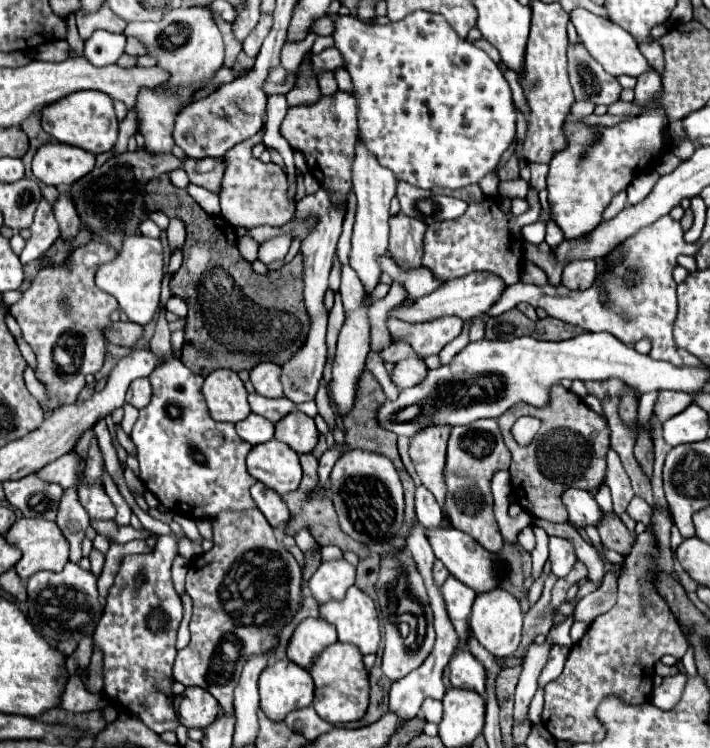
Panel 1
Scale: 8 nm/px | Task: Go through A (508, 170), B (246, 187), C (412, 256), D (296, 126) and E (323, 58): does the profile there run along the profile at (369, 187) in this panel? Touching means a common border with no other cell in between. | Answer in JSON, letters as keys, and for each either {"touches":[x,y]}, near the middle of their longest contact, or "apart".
{"A":"apart","B":"apart","C":{"touches":[388,232]},"D":{"touches":[352,166]},"E":"apart"}

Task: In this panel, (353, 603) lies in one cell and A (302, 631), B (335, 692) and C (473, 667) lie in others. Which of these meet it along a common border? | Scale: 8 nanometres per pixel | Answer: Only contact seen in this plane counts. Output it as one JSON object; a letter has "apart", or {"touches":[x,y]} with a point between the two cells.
{"A":{"touches":[332,624]},"B":{"touches":[352,644]},"C":"apart"}

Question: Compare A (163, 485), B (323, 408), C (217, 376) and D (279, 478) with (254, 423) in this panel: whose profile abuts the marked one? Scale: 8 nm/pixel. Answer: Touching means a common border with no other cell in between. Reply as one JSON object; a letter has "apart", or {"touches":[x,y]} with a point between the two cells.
{"A":{"touches":[242,437]},"B":"apart","C":{"touches":[242,419]},"D":{"touches":[263,441]}}

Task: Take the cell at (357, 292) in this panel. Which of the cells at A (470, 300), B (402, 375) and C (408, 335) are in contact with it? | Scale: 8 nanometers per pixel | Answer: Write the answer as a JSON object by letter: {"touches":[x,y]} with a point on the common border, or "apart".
{"A":"apart","B":"apart","C":"apart"}

